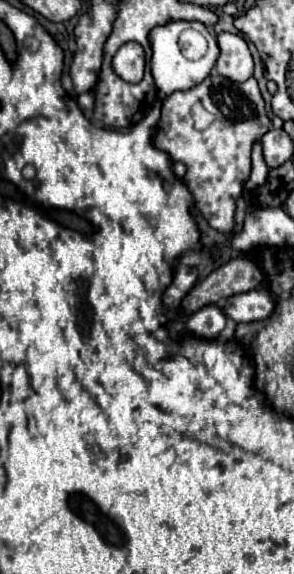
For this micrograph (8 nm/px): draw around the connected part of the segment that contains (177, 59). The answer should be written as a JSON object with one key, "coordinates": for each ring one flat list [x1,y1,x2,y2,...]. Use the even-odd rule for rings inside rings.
{"coordinates":[[173,20,173,22,165,24,165,26,157,26,157,28,153,28,151,34,149,34,149,42,151,42,151,48,153,48,151,72,153,72,153,78,155,78,155,84,157,84,159,92,165,94,165,96,169,96,169,94,173,94,173,92,177,92,177,90,191,90,193,86,197,86,199,82,203,82,203,80,209,76,209,72,211,72,211,68,215,66,215,60,217,60,217,56,219,56,219,48,217,48,215,34,211,34,211,32,209,32,203,24,199,24,199,22,183,22,183,20,175,22,175,20],[187,28,199,30,199,32,207,38,207,42,209,42,207,54,205,54,203,58,195,60,195,62,187,60,187,58,181,54,179,44,177,44,179,34,181,34,183,30,187,30]]}

